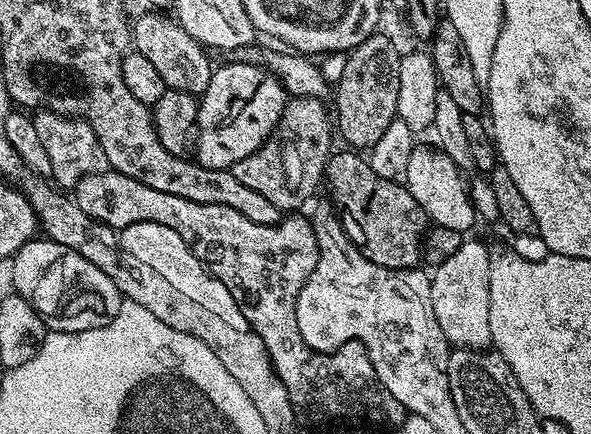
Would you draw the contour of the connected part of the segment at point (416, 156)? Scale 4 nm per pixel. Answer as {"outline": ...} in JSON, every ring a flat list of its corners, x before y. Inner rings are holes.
{"outline":[[420,143,414,145,407,161,407,178,403,183,432,225,465,234,477,222,477,215,469,200,468,185,463,176,462,169,438,145]]}

